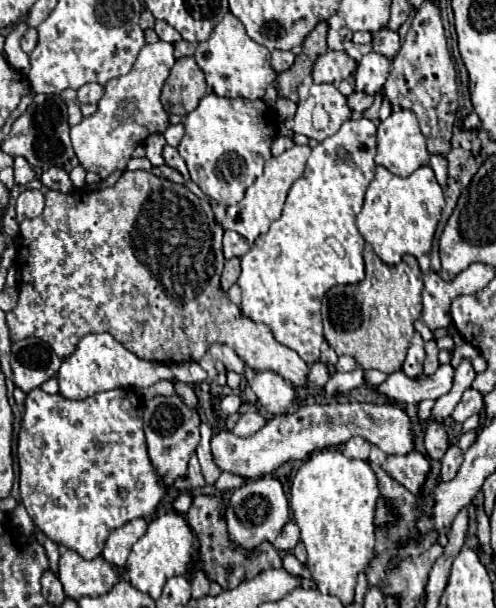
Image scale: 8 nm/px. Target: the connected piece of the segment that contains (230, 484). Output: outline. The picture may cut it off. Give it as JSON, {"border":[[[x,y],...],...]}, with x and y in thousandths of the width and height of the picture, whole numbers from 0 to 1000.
{"border":[[[448,776],[448,780],[444,780],[444,786],[440,786],[440,793],[435,793],[431,799],[435,799],[440,806],[456,809],[456,806],[484,803],[496,789],[500,789],[500,786],[492,786],[492,783],[476,783],[476,780],[468,780],[468,776]]]}

